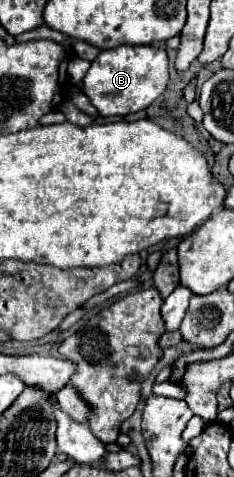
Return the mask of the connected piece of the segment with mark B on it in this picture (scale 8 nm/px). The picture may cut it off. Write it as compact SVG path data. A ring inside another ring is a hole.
M130 46L104 50L90 64L82 80L82 90L90 98L100 116L126 116L148 108L168 84L168 56L162 48L154 46Z

